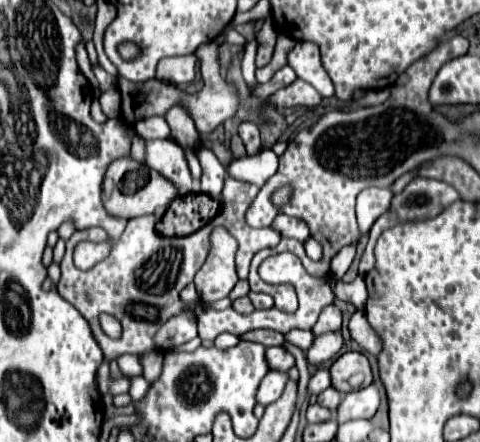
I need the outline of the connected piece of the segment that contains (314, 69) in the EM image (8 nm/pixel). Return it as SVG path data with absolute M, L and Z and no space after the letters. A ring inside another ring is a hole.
M297 41L287 59L299 79L313 85L321 97L333 97L333 83L321 65L319 47L315 43Z

